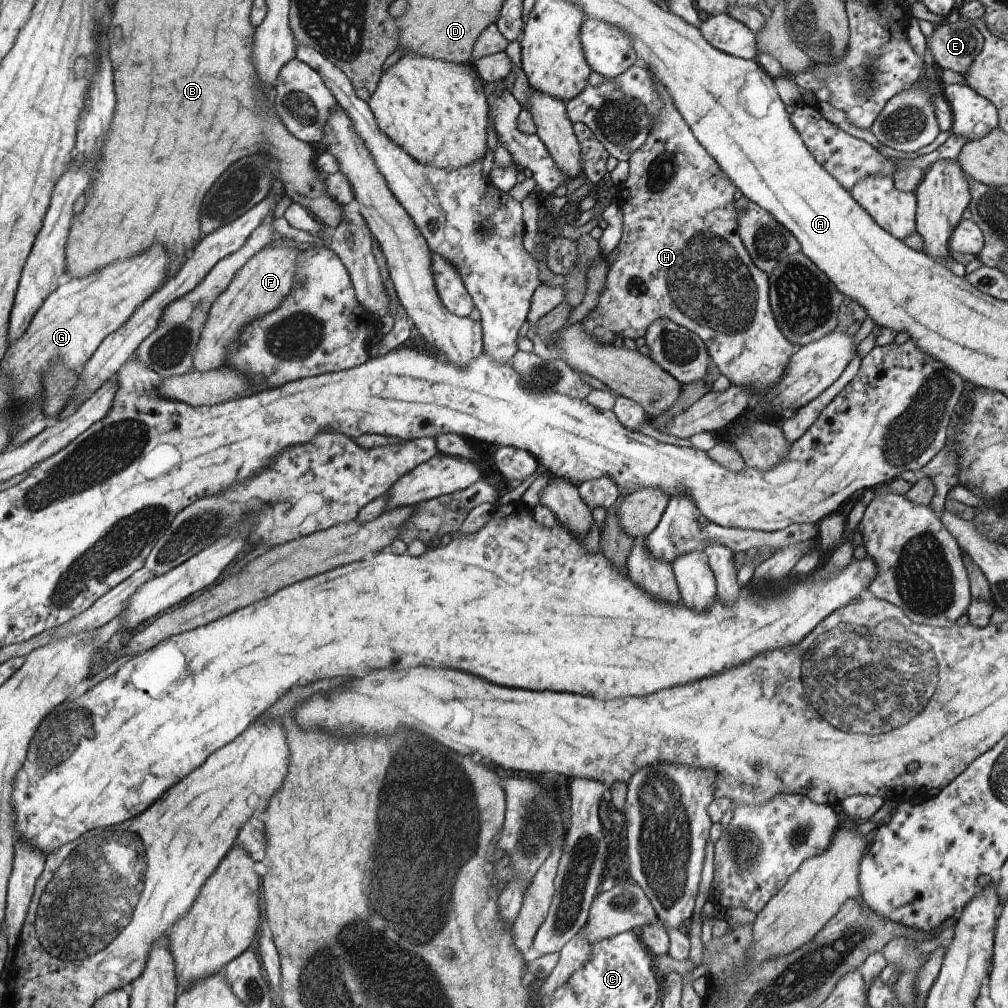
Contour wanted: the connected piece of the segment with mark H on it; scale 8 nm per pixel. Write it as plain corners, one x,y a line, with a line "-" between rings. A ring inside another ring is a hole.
651,72
651,78
656,86
656,92
661,94
663,106
657,124
648,133
646,142
629,158
629,175
626,181
618,184
617,196
614,198
616,204
620,206
623,212
623,227
620,243
618,244
618,256
609,266
606,276
606,282
595,309
591,310
580,324
588,335
594,335
595,338
603,345
612,345
614,338
630,338
636,340
640,336
645,336
647,328
656,320
667,318
677,325
683,326
690,330
691,333
697,334
700,340
706,345
709,358
712,366
718,367
721,374
724,374
732,385
746,387
752,389
755,395
759,395
762,391
767,391
770,387
783,377
784,371
789,363
789,358
792,356
794,345
783,336
782,331
776,324
775,316
773,315
771,304
769,303
768,274
764,274
762,270
758,270
754,266
754,262
750,260
740,236
737,231
737,212
735,207
734,192
737,186
730,180
730,177
720,168
720,165
708,151
696,140
693,132
678,109
674,106
671,96
668,91
662,86

